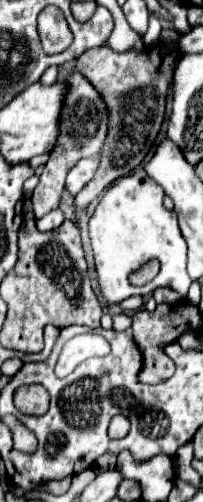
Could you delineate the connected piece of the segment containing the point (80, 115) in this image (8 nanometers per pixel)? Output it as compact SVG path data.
M72 71L66 77L66 85L70 85L70 89L68 89L66 101L62 105L62 113L58 117L58 141L56 141L54 149L50 151L50 157L40 175L40 183L32 195L32 205L34 205L36 217L44 217L46 213L50 213L52 209L58 207L66 173L80 159L98 155L102 149L106 131L108 131L108 109L106 109L106 103L96 93L96 89L78 71Z

